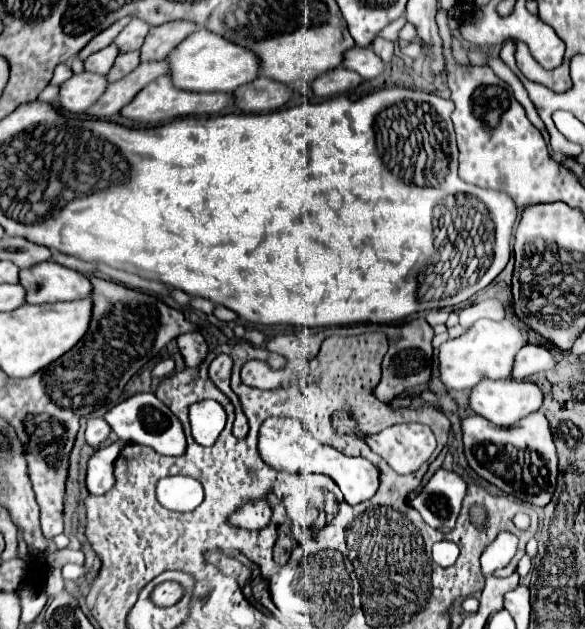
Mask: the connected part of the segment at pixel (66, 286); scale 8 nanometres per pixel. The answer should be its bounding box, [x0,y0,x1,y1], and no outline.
[19,262,93,304]

